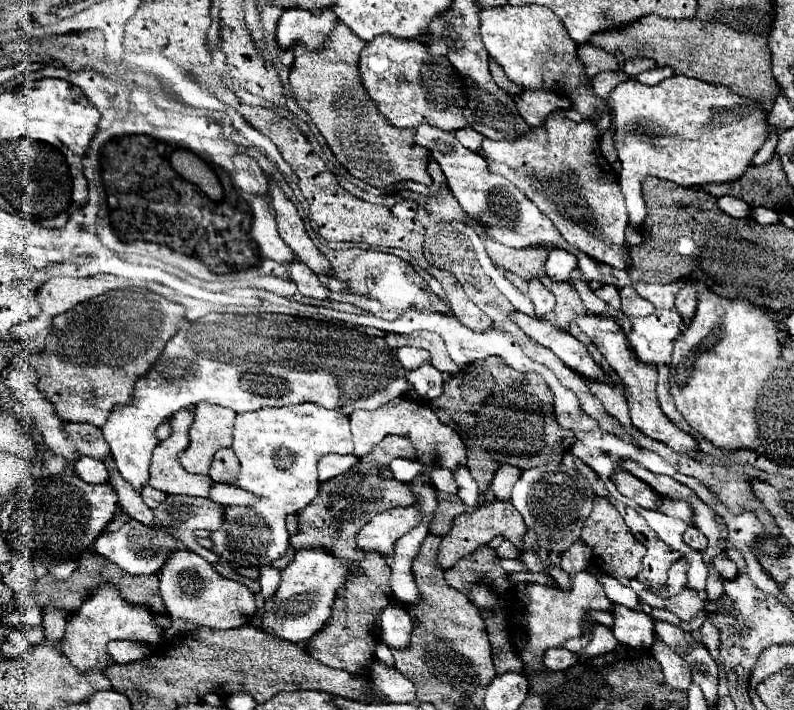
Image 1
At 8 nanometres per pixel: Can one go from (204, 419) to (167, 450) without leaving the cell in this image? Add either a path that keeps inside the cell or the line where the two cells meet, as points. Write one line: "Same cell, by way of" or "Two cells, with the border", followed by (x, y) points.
Two cells, with the border (194, 409), (194, 424), (191, 426), (189, 434), (190, 445), (178, 457), (180, 465), (183, 465), (186, 471)

